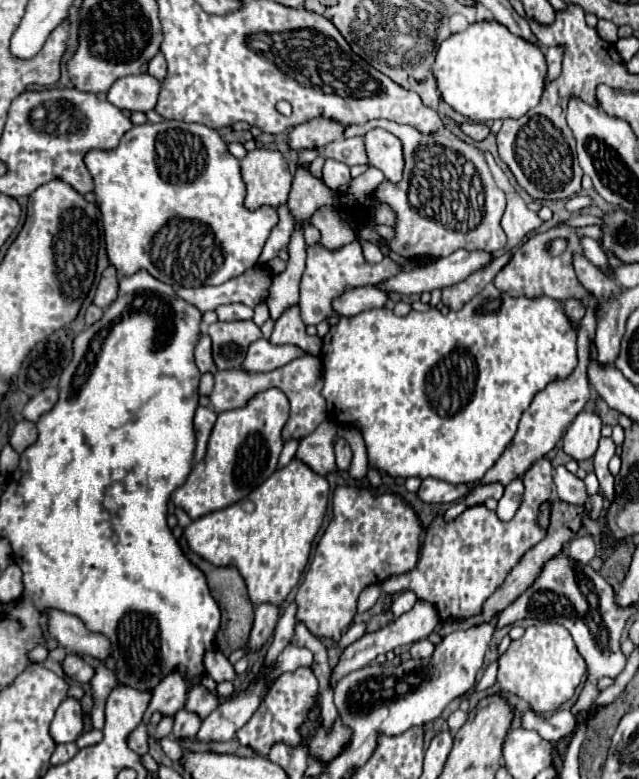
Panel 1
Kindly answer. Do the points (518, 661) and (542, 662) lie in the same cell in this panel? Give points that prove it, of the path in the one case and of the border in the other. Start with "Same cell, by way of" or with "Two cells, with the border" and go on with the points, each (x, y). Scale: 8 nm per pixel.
Same cell, by way of (531, 655)

